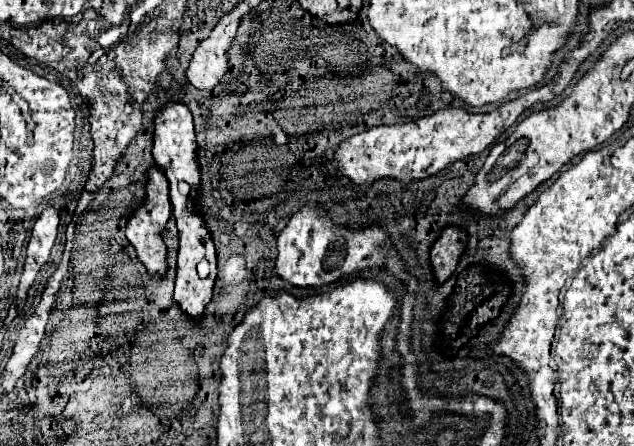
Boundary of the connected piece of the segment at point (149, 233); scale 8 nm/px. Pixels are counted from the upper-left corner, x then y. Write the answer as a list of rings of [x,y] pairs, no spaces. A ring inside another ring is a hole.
[[[153,166],[149,170],[145,204],[127,222],[127,238],[135,246],[137,256],[143,262],[143,266],[147,268],[147,272],[153,274],[153,276],[159,276],[159,278],[163,278],[167,274],[167,246],[165,246],[165,240],[163,240],[163,232],[165,232],[165,226],[167,226],[167,222],[171,218],[169,214],[171,214],[171,206],[169,206],[167,178],[165,178],[163,170]]]

